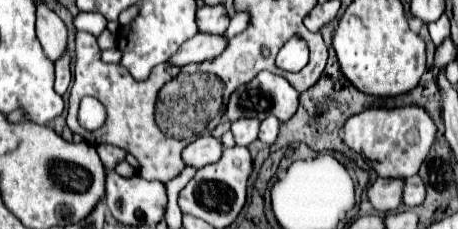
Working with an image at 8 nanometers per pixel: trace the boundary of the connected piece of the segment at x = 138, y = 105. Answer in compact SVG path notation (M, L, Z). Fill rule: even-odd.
M77 31L75 41L77 41L77 49L75 49L77 61L75 61L75 81L73 81L71 97L69 97L69 115L67 115L69 129L75 135L81 135L91 145L93 143L111 143L111 145L117 145L117 147L129 151L131 155L135 155L139 159L139 163L141 163L139 175L147 181L165 183L165 181L173 179L175 175L179 175L179 171L185 167L185 163L181 159L181 151L183 151L185 145L195 141L197 135L179 140L159 131L155 121L155 104L159 90L166 82L171 80L171 76L176 77L182 70L190 74L205 72L204 62L189 64L181 68L172 66L169 71L166 64L159 64L154 67L145 81L135 81L123 65L101 61L101 49L97 45L97 39L91 33ZM85 95L97 97L107 107L107 123L97 131L85 131L77 123L79 101Z

